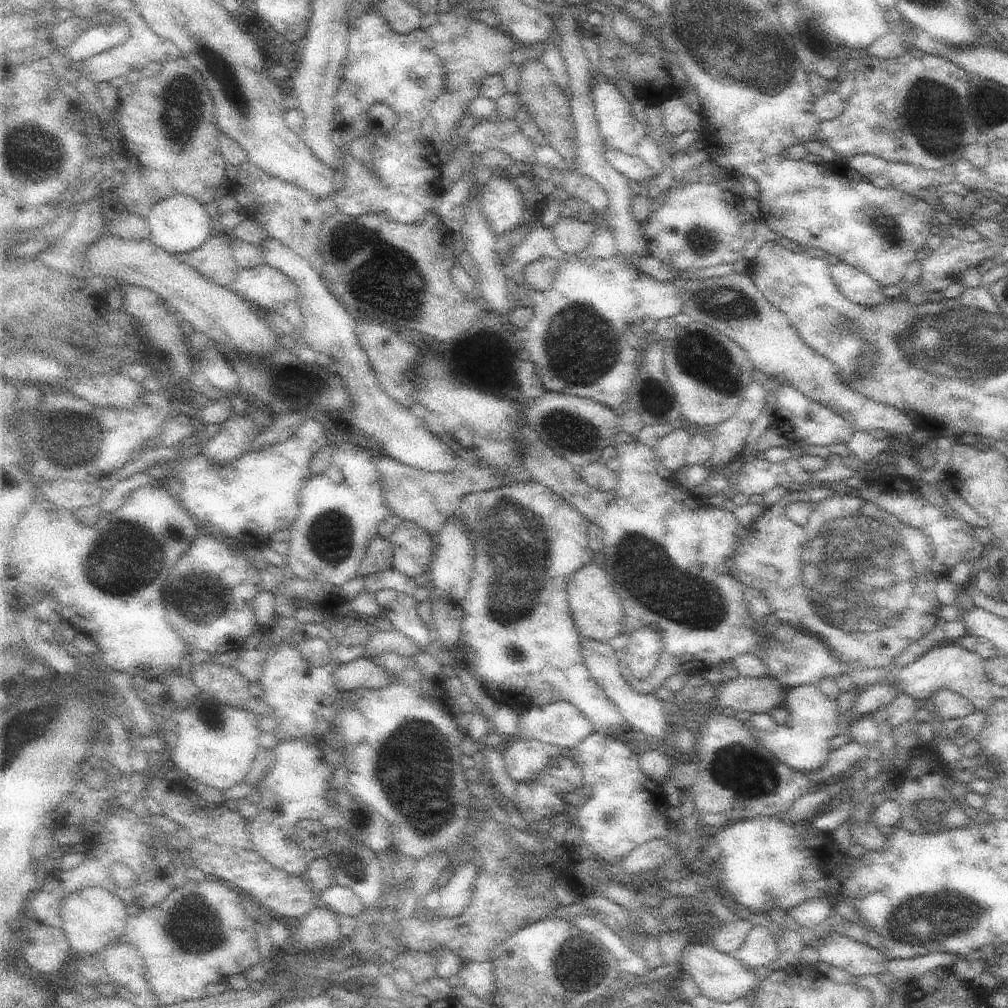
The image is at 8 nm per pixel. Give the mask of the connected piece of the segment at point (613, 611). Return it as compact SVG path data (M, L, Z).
M592 562L580 568L567 584L567 595L570 612L580 636L609 643L624 632L626 614L618 592L614 590L606 568Z

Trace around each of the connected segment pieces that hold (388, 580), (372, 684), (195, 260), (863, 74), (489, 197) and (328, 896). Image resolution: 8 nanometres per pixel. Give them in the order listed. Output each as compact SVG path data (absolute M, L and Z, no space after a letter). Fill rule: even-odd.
M392 567L367 576L364 579L364 588L362 588L362 591L374 592L374 594L376 594L379 590L386 588L414 596L414 593L416 593L419 586L418 582L416 582L416 577L406 576L403 572Z
M366 657L357 658L354 662L344 664L344 666L338 666L334 670L334 678L336 678L334 682L340 692L360 688L380 690L384 686L388 686L388 682L390 682L388 672L384 668L376 666L372 660L368 660Z
M216 232L200 248L186 254L183 259L216 285L228 287L237 278L237 263L231 252L232 236Z
M907 52L906 54L902 54L902 56L886 59L872 57L870 54L864 56L862 60L860 60L860 66L858 66L854 88L854 92L849 96L849 103L848 106L846 106L846 110L844 110L838 118L834 118L834 120L821 122L820 134L817 138L836 152L838 155L836 159L837 162L846 163L852 156L858 153L872 153L874 156L878 156L878 158L890 162L890 164L912 163L913 165L918 165L924 172L931 175L936 171L945 170L948 166L954 166L959 160L964 159L966 146L974 144L976 140L985 139L980 133L980 130L976 128L972 116L968 114L968 96L970 96L970 76L968 76L968 72L964 72L964 70L958 68L954 62L944 60L942 56L938 56L937 54L924 53L922 58L914 58L910 52Z
M492 176L483 186L481 210L498 236L526 221L522 195L513 177Z
M336 884L319 894L320 902L338 915L359 918L366 910L365 903L350 888Z

